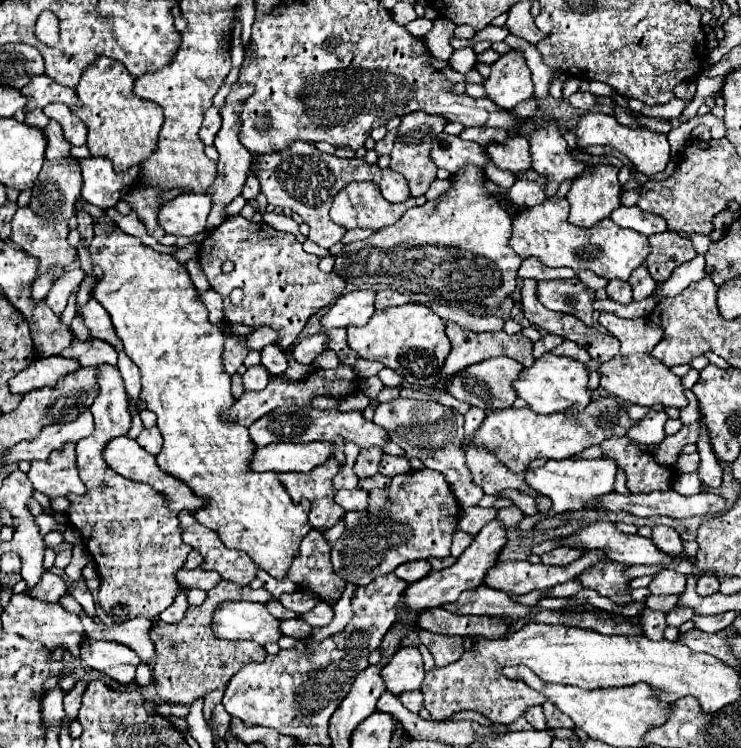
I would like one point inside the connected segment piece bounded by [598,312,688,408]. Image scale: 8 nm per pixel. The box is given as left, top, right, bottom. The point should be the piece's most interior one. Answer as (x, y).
(633, 376)

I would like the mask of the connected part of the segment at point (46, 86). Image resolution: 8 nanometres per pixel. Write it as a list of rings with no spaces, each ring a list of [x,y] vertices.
[[[34,76],[28,86],[20,90],[24,96],[28,96],[28,108],[44,108],[52,102],[62,102],[68,106],[78,106],[78,96],[74,94],[74,88],[60,86],[48,76]]]

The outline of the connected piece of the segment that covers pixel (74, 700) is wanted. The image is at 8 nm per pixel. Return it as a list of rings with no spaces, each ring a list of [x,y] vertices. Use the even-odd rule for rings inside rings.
[[[76,682],[80,686],[74,686],[66,696],[64,696],[64,712],[70,716],[70,718],[76,718],[78,714],[78,708],[80,708],[80,700],[82,700],[82,692],[86,690],[86,682]]]

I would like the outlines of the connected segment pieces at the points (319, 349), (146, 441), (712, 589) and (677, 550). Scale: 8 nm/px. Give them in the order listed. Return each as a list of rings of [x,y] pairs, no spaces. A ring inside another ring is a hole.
[[[318,332],[314,336],[306,336],[294,346],[294,358],[302,364],[312,364],[312,360],[326,350],[326,334]]]
[[[156,426],[144,428],[136,440],[138,440],[138,444],[140,444],[144,450],[148,450],[150,454],[158,454],[160,448],[162,448],[162,434],[160,434],[160,430],[158,430]]]
[[[702,576],[702,578],[698,578],[696,592],[702,594],[702,596],[716,594],[718,592],[718,578],[714,578],[714,576]]]
[[[652,526],[652,540],[654,544],[672,556],[682,556],[682,540],[674,528],[668,526]]]

